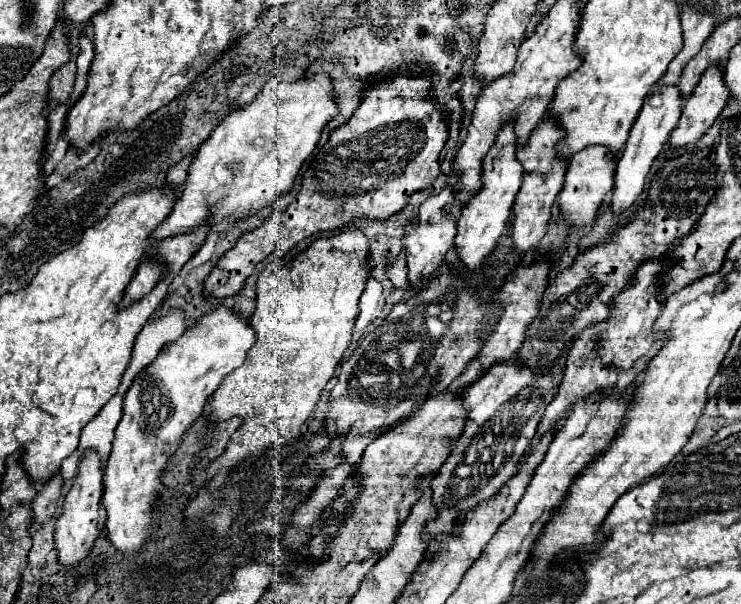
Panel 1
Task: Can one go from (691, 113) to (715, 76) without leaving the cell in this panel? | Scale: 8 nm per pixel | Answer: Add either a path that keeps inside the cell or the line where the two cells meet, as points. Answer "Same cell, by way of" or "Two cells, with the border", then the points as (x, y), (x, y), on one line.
Same cell, by way of (697, 112)

